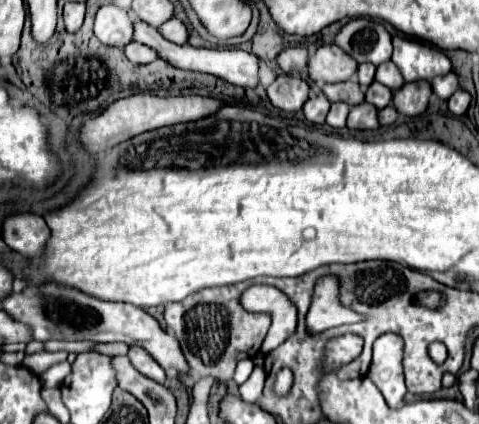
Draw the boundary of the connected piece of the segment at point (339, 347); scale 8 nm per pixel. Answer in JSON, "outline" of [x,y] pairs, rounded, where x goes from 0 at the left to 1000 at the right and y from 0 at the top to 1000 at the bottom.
{"outline":[[[724,788],[691,800],[683,816],[683,863],[699,868],[733,854],[756,828],[758,802],[745,790]]]}

